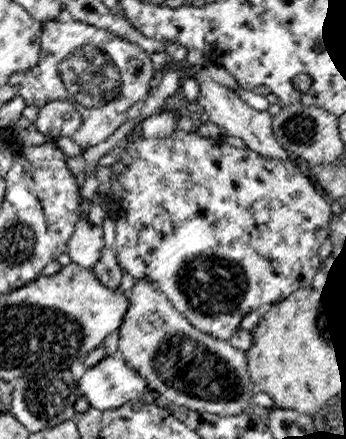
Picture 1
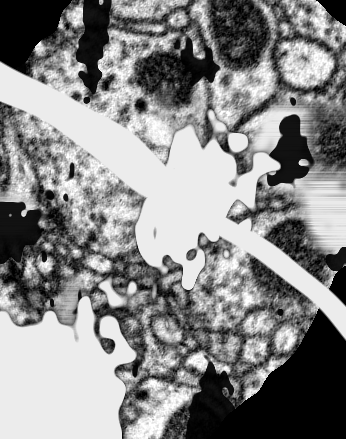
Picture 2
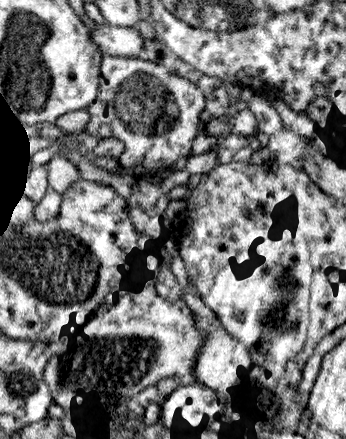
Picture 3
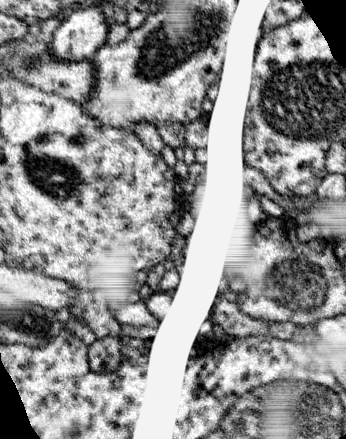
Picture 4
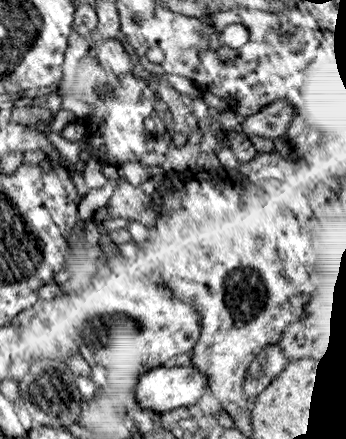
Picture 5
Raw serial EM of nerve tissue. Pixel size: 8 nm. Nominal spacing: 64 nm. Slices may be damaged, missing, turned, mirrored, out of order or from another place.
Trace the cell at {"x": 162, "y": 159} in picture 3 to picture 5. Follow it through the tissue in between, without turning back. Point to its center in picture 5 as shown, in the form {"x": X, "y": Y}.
{"x": 114, "y": 132}

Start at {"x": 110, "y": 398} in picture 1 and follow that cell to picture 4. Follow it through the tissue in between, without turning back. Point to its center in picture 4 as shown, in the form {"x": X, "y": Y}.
{"x": 80, "y": 34}

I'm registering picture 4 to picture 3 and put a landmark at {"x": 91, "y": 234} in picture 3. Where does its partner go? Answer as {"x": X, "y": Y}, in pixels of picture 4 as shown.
{"x": 285, "y": 143}

